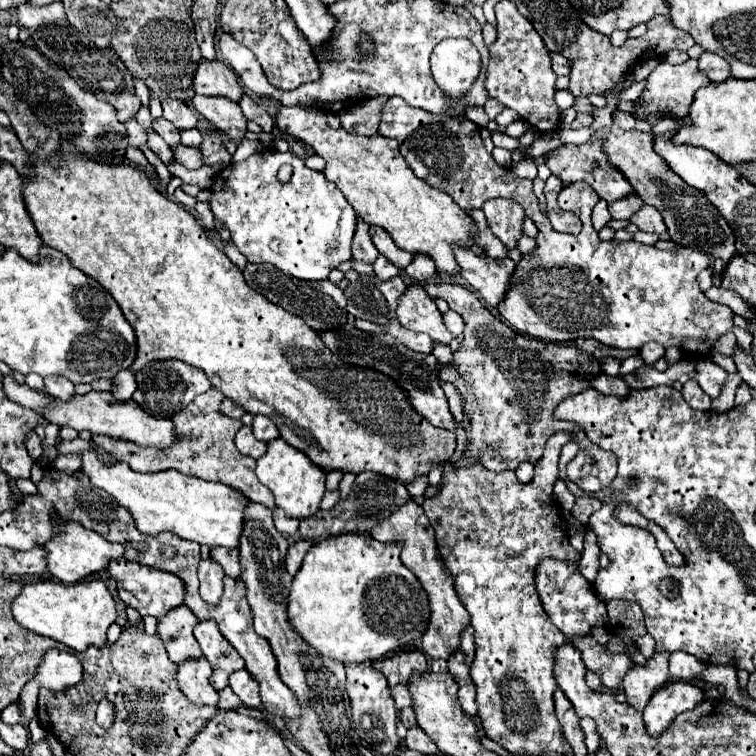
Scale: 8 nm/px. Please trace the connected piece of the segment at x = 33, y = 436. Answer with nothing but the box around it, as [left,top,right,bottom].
[24,432,42,460]

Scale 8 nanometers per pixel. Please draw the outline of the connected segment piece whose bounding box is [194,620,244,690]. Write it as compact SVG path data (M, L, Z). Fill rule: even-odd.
M212 620L198 622L198 626L194 628L194 636L196 636L196 640L198 640L200 648L202 648L204 658L212 666L210 684L216 690L226 688L228 686L228 676L232 672L236 672L236 670L242 670L244 660L240 658L240 654L236 654L236 650L220 634L216 622L212 622Z

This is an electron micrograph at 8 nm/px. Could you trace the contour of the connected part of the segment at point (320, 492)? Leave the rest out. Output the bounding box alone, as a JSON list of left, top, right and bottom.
[256,438,326,520]

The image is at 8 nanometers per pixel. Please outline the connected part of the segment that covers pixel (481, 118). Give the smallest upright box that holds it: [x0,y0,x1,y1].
[466,108,490,128]

